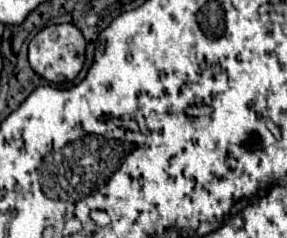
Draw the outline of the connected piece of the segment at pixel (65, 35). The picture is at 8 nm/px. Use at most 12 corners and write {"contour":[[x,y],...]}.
{"contour":[[73,23],[41,29],[29,63],[51,83],[73,81],[85,39]]}

